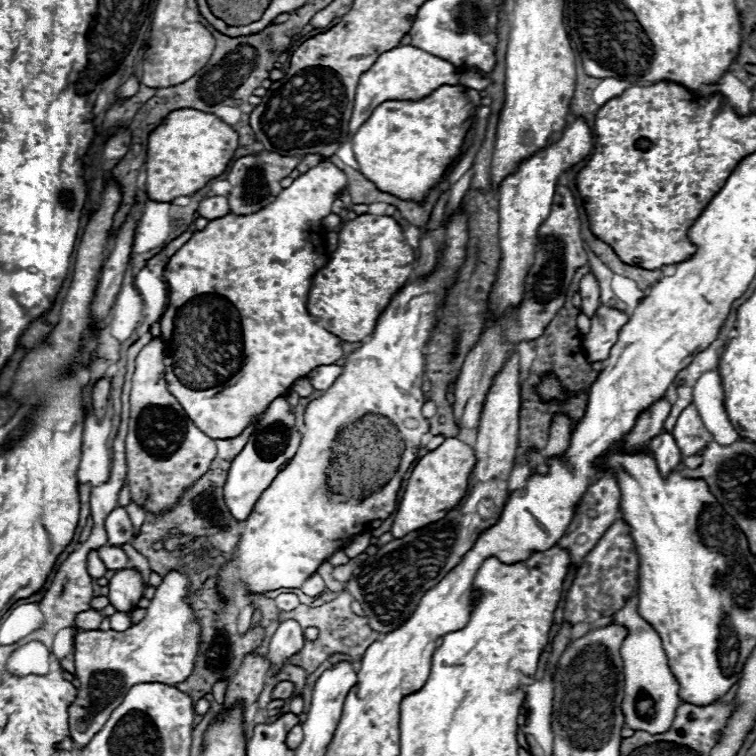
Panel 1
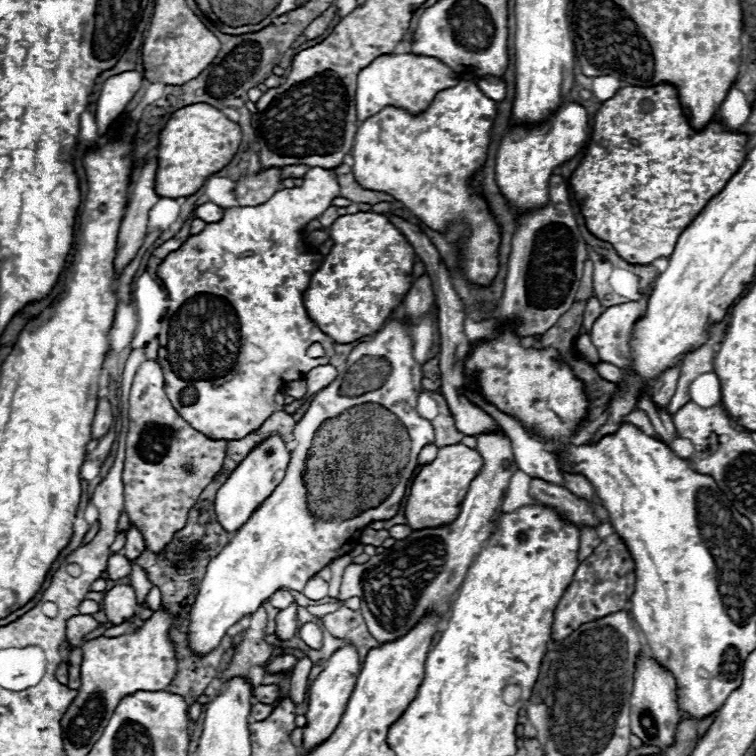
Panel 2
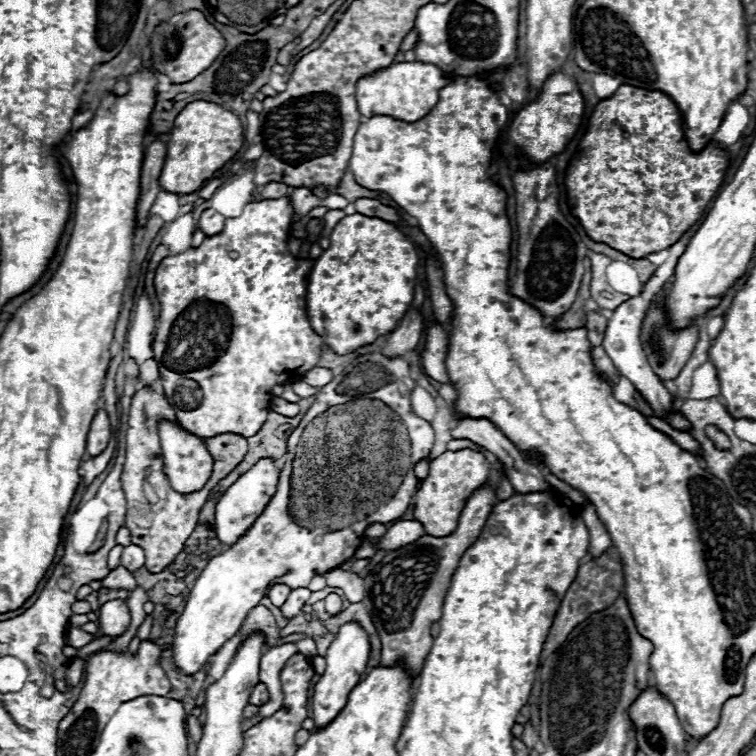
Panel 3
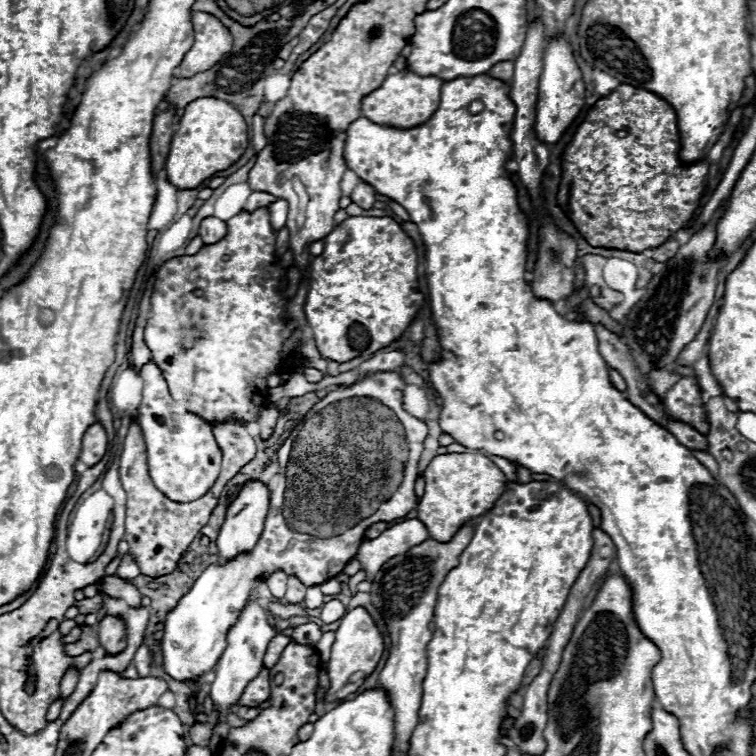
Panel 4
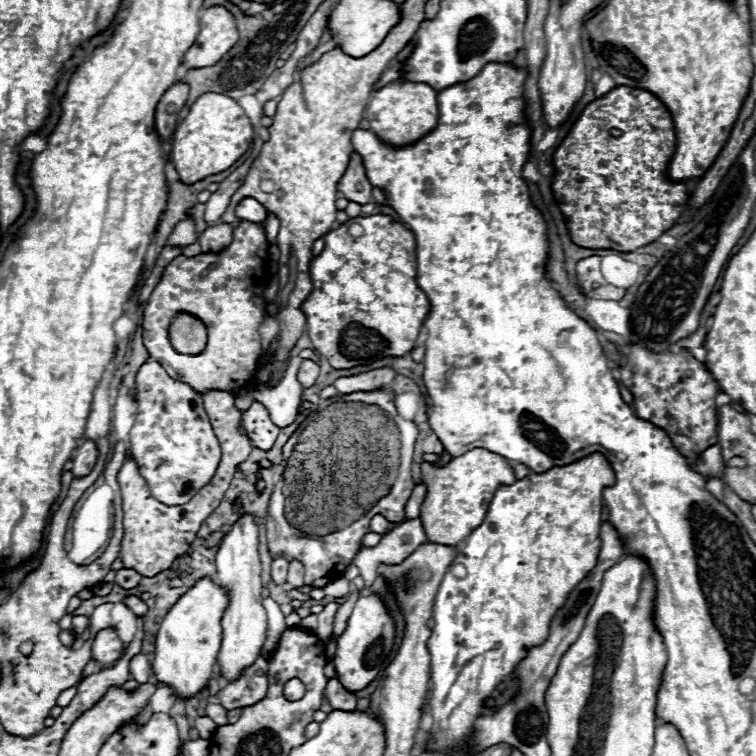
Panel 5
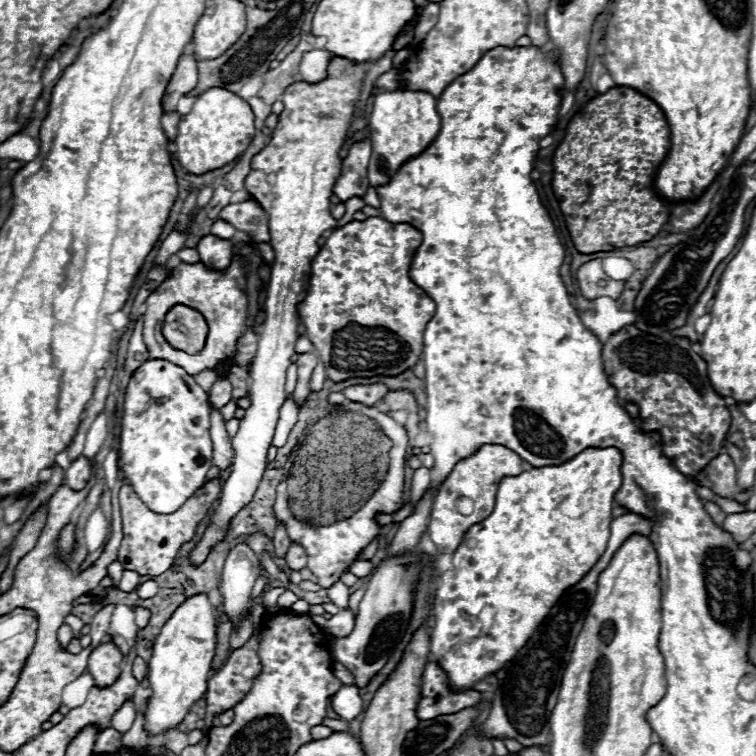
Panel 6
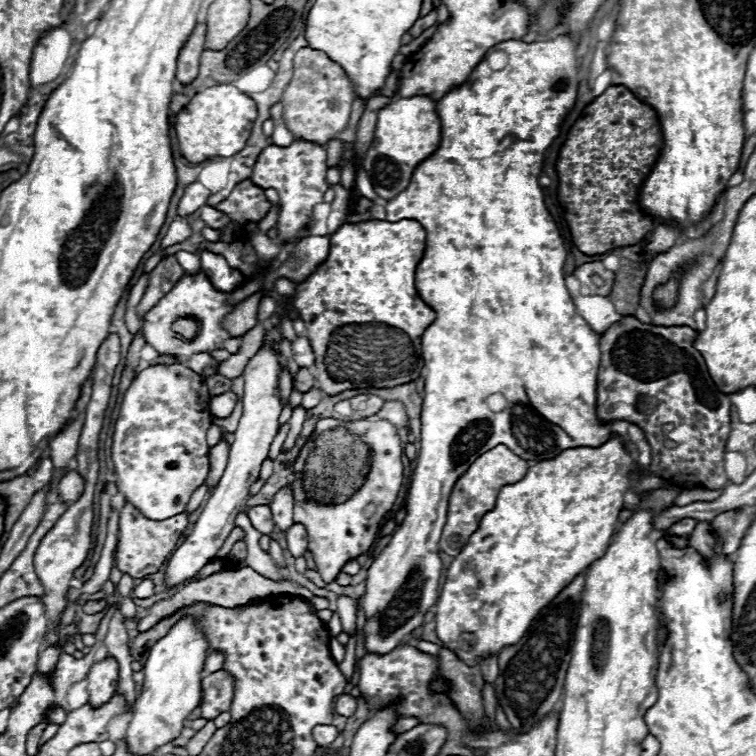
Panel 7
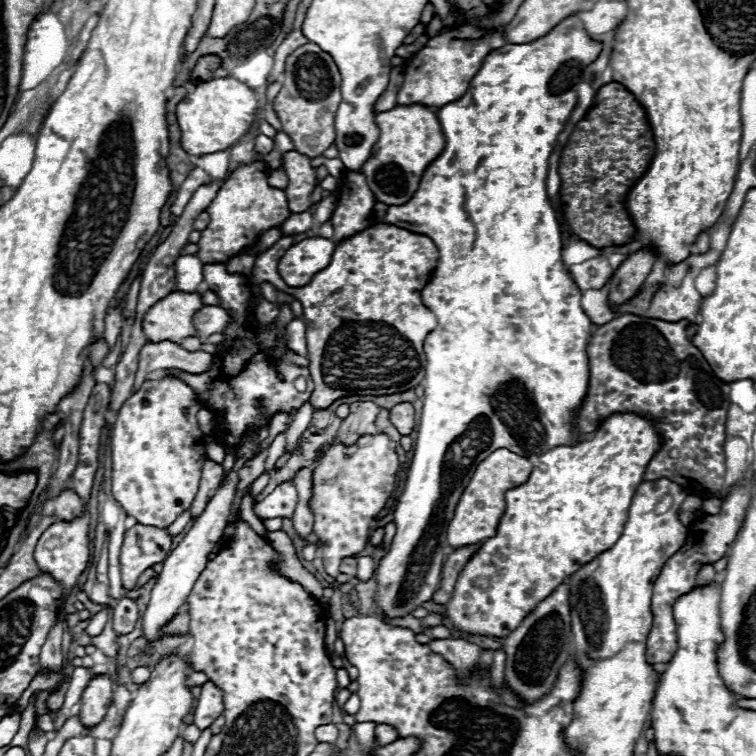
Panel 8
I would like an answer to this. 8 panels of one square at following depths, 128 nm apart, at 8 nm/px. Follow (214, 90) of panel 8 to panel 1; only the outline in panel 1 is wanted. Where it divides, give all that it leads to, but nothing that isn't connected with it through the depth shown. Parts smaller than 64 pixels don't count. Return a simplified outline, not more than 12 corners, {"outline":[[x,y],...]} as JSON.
{"outline":[[180,108],[148,138],[146,194],[192,196],[220,176],[238,132]]}

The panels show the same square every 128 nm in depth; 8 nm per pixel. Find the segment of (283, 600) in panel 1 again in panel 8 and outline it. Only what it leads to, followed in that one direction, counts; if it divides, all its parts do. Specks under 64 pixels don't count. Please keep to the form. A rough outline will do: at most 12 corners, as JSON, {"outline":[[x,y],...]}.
{"outline":[[292,480],[254,506],[258,518],[290,518],[298,502]]}

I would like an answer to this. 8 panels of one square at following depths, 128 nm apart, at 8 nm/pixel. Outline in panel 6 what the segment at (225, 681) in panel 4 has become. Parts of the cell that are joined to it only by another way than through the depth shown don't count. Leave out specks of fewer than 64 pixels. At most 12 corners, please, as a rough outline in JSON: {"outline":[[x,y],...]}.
{"outline":[[236,544],[220,592],[232,622],[246,610],[260,576],[258,556]]}

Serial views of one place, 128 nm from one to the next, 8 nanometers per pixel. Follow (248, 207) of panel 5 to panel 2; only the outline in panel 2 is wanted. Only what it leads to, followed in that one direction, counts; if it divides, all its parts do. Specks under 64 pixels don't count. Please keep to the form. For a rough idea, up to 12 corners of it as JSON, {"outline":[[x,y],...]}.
{"outline":[[286,166],[280,174],[280,184],[286,178],[302,178],[308,166]]}

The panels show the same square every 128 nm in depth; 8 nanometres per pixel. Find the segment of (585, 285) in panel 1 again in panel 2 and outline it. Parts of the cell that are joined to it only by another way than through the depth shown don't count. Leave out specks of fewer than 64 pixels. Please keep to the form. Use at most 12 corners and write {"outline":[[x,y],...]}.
{"outline":[[596,298],[584,310],[584,332],[590,334],[594,322],[604,312]]}

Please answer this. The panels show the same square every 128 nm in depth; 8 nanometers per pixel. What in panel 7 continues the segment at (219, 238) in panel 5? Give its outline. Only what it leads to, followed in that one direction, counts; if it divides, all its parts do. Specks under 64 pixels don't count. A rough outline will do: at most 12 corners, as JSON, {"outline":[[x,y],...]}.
{"outline":[[200,252],[202,272],[220,292],[244,284],[244,274],[224,256]]}

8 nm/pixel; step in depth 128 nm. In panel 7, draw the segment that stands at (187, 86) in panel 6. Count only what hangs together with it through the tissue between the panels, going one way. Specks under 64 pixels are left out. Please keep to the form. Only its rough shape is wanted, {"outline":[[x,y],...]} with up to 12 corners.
{"outline":[[206,22],[196,24],[178,56],[176,80],[198,76]]}

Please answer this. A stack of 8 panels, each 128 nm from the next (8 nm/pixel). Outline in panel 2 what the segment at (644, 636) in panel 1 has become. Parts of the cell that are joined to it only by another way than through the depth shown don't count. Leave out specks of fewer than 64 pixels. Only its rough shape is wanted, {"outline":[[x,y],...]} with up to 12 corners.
{"outline":[[640,654],[630,728],[644,744],[672,746],[682,720],[676,680]]}

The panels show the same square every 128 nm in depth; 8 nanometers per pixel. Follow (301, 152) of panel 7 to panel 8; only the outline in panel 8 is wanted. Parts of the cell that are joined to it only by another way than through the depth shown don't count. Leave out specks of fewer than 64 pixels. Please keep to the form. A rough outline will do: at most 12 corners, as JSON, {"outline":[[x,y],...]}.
{"outline":[[296,150],[282,156],[290,212],[310,208],[316,168]]}

